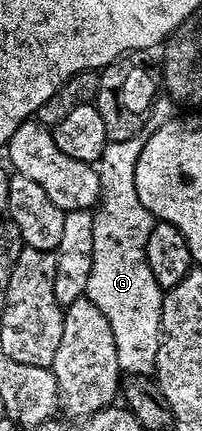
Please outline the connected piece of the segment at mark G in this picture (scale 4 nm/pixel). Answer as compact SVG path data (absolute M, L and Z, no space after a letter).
M164 90L159 91L157 97L154 98L153 104L150 105L150 116L146 118L144 128L136 136L132 136L128 140L116 140L115 142L107 142L106 147L103 150L103 154L99 156L96 163L96 169L100 176L100 192L102 197L96 207L96 213L94 214L94 227L93 233L93 249L92 249L92 268L91 275L88 276L88 284L85 292L85 297L92 300L92 304L96 304L96 308L100 308L100 312L104 312L104 316L108 316L108 324L112 324L112 336L116 336L116 356L118 357L118 363L122 369L122 374L126 376L150 376L155 373L154 365L156 364L156 356L158 355L158 349L162 343L162 299L164 297L163 287L158 285L156 276L152 276L152 268L148 268L148 260L146 259L146 245L148 244L148 236L152 232L152 228L155 224L155 217L150 213L148 208L144 208L144 204L140 204L140 196L136 192L136 160L140 160L140 152L144 148L144 144L152 136L153 132L162 128L164 124L172 121L179 115L180 108L175 100L166 93Z

